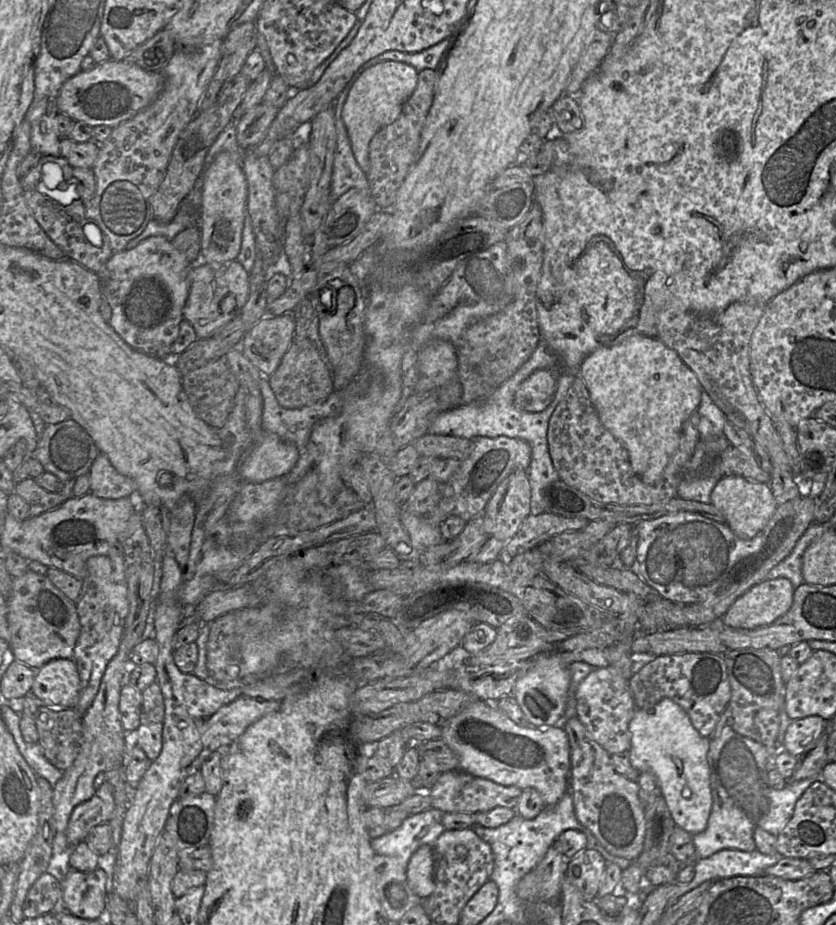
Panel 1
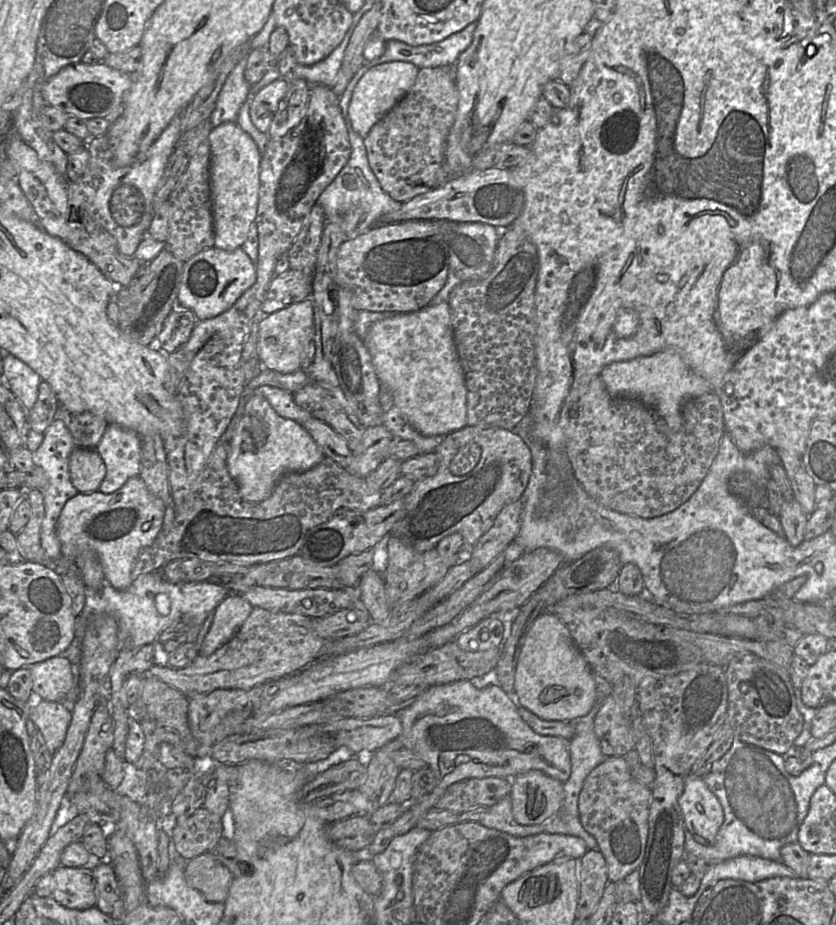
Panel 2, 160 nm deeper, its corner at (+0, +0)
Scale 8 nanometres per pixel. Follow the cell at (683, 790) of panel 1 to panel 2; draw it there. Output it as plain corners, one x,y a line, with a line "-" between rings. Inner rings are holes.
689,773
679,797
685,828
700,844
712,844
723,823
723,808
704,783
703,778

